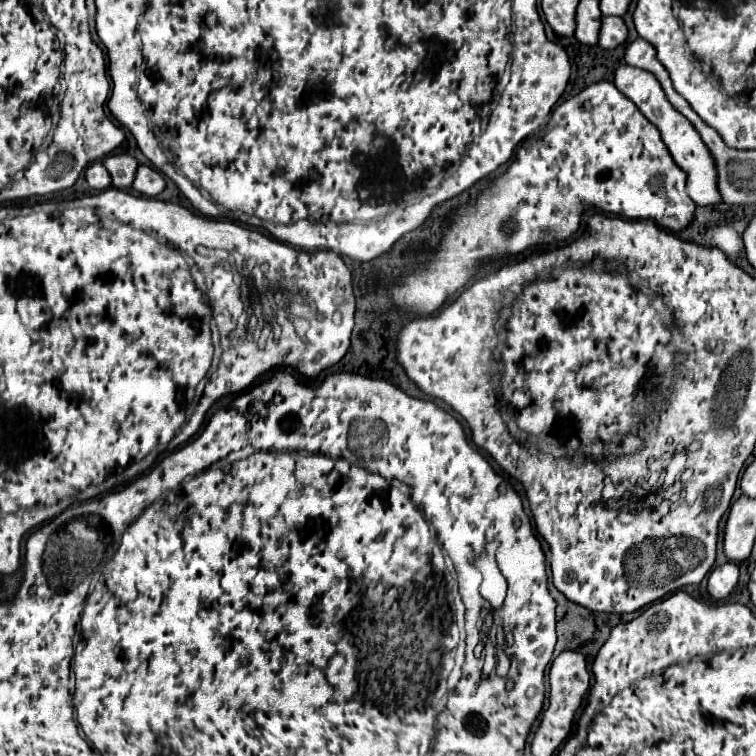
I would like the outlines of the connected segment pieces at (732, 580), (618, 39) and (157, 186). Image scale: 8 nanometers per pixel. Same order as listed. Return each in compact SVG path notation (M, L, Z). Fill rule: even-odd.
M726 562L722 566L716 566L712 570L712 574L708 576L708 594L714 600L722 600L732 592L736 582L738 582L738 566L736 564Z
M604 16L602 18L602 30L600 30L600 46L604 50L614 50L616 46L624 44L628 38L628 28L622 18L616 16Z
M140 166L132 188L144 196L156 196L166 188L166 180L158 170L154 170L150 166Z

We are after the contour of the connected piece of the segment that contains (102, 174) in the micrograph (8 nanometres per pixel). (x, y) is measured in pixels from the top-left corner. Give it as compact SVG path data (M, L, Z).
M98 160L98 162L94 162L92 166L88 166L88 170L86 170L86 180L88 180L88 184L90 184L90 188L96 188L96 190L106 190L106 188L110 188L112 184L112 178L110 178L110 174L108 174L108 170L104 168L104 164Z

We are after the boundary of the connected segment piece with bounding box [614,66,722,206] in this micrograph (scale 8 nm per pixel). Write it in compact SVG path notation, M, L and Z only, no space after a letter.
M620 66L616 70L616 80L614 80L616 88L626 94L636 106L638 110L660 130L662 140L668 144L668 150L672 154L672 158L676 160L676 164L688 174L688 184L686 190L690 194L690 198L698 204L698 206L716 206L722 204L720 192L718 192L718 170L716 170L716 160L712 156L712 152L706 148L706 144L702 142L700 134L694 130L694 126L680 114L676 112L670 102L666 100L666 94L660 86L660 82L654 78L654 74L644 72L640 68L632 68L632 66Z

